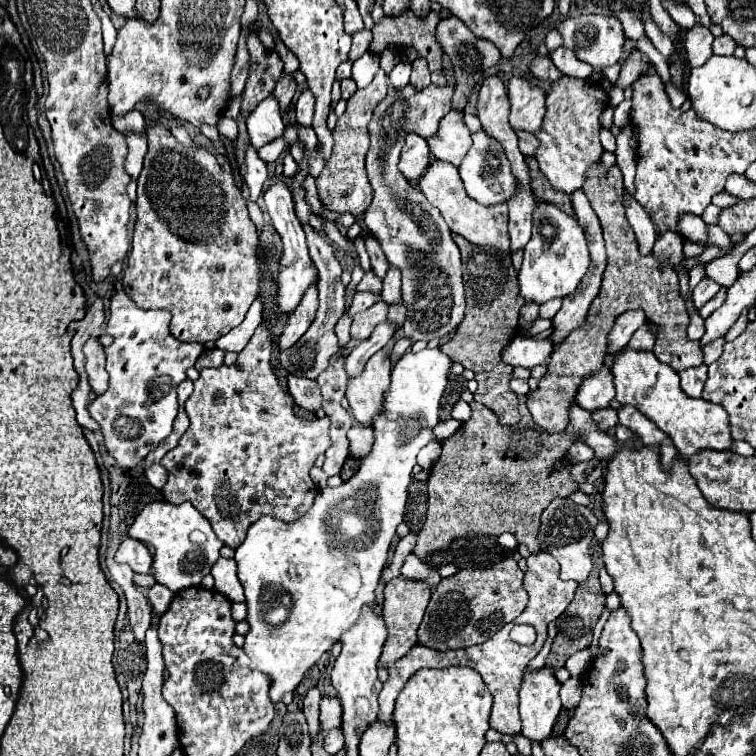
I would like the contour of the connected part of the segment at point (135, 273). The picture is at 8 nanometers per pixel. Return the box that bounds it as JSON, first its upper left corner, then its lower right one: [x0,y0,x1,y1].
[123,122,261,342]

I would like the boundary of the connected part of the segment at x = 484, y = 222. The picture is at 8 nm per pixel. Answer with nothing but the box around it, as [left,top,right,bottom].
[419,160,509,252]

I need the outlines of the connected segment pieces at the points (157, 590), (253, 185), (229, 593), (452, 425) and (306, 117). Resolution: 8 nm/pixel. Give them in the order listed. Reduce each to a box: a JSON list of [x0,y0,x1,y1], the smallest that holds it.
[[149,584,173,614],[243,144,267,202],[211,558,245,602],[433,420,461,438],[295,90,313,126]]

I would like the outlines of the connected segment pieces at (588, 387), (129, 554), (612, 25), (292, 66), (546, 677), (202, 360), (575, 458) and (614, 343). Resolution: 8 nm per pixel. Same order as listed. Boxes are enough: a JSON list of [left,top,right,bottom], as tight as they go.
[[577,366,613,412],[115,538,153,574],[559,14,625,68],[279,50,299,76],[521,668,561,742],[195,348,225,370],[567,440,593,462],[607,310,645,354]]

